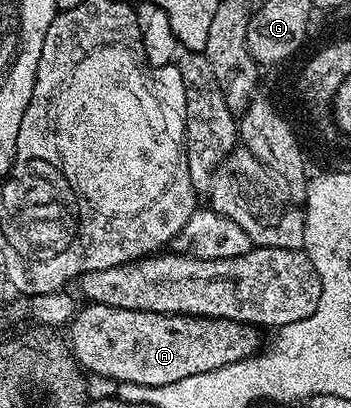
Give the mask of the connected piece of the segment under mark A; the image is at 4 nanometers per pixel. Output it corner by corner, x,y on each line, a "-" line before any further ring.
98,302
85,304
68,323
67,341
82,370
130,386
166,386
199,372
211,372
227,364
241,362
262,349
262,331
258,327
226,318
202,318
187,314
156,314
127,308
111,308

